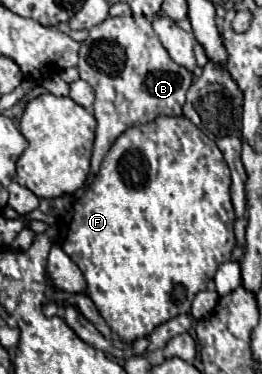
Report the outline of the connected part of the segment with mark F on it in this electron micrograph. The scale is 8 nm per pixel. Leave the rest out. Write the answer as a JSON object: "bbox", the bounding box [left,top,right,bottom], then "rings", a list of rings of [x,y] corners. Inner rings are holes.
{"bbox":[63,116,237,344],"rings":[[[159,116],[153,122],[147,122],[143,126],[137,128],[129,128],[125,130],[113,144],[113,148],[109,150],[109,154],[103,158],[101,168],[95,176],[95,182],[91,184],[91,188],[77,200],[75,204],[75,212],[73,212],[73,220],[69,224],[69,232],[67,232],[67,242],[63,242],[63,250],[67,252],[67,256],[81,268],[85,282],[87,282],[87,294],[93,300],[93,304],[97,306],[99,314],[105,318],[107,326],[125,342],[131,344],[137,338],[145,338],[151,334],[151,330],[155,330],[155,326],[179,316],[179,314],[189,314],[191,310],[191,302],[193,296],[201,290],[207,288],[207,284],[213,280],[215,270],[219,268],[219,264],[229,262],[231,260],[231,252],[237,246],[235,236],[233,236],[233,222],[235,222],[235,212],[233,212],[233,204],[231,204],[231,196],[229,196],[229,188],[231,188],[231,174],[229,174],[229,166],[223,160],[221,150],[215,146],[213,140],[209,140],[189,118],[183,116]]]}

